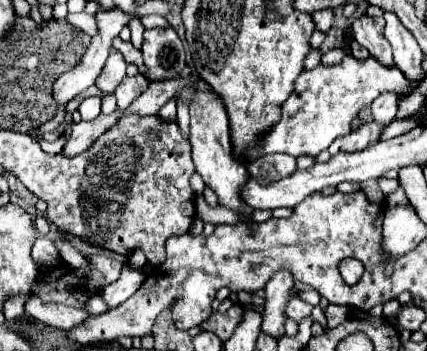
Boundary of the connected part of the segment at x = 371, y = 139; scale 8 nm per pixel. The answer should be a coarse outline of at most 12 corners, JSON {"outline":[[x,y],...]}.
{"outline":[[363,123],[347,137],[335,139],[331,155],[363,151],[381,139],[387,125]]}

